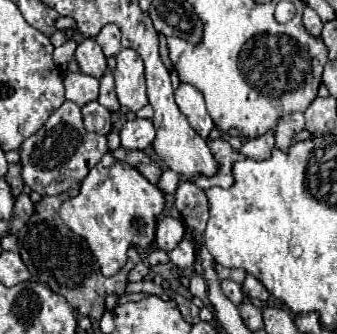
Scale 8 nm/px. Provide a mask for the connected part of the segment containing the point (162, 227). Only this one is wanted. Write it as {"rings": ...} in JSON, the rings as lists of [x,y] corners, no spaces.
{"rings":[[[165,216],[157,222],[157,232],[155,232],[155,244],[157,248],[171,252],[185,236],[185,224],[177,218]]]}

